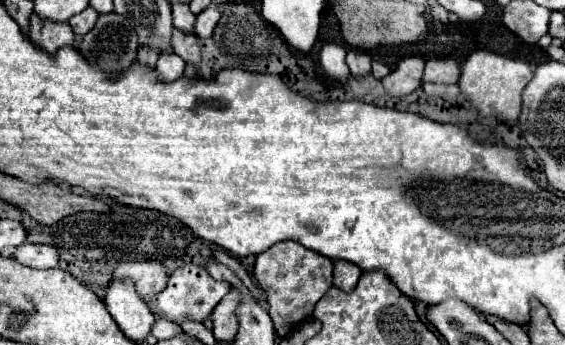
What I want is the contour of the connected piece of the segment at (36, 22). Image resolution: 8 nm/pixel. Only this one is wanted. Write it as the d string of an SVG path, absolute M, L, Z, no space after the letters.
M30 17L30 41L46 51L48 55L56 55L60 47L74 47L76 35L70 31L68 23L42 23L38 17Z

